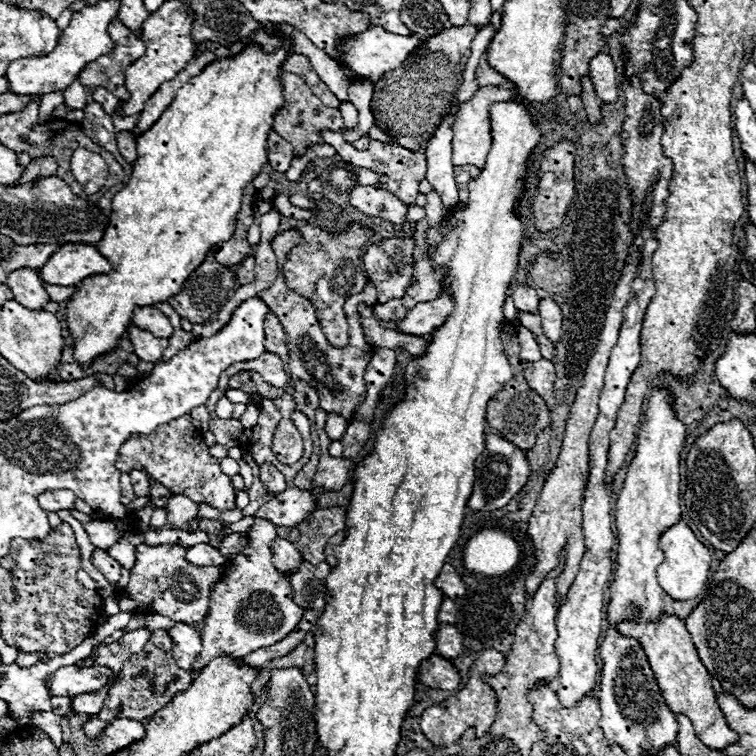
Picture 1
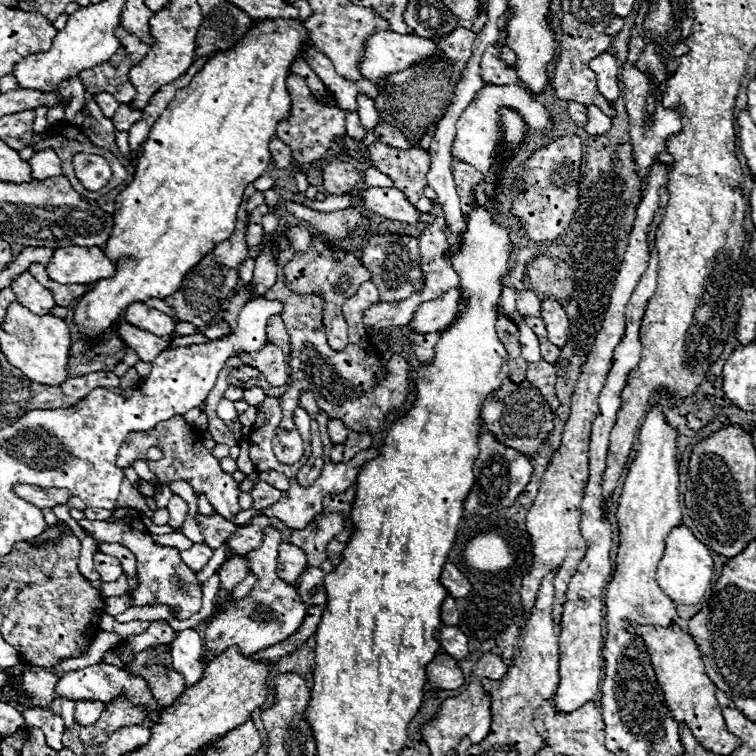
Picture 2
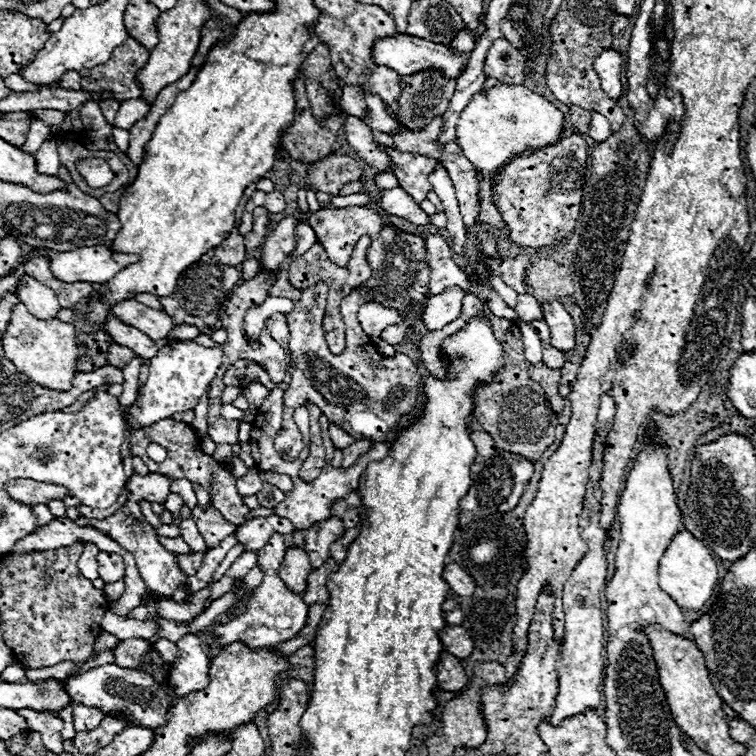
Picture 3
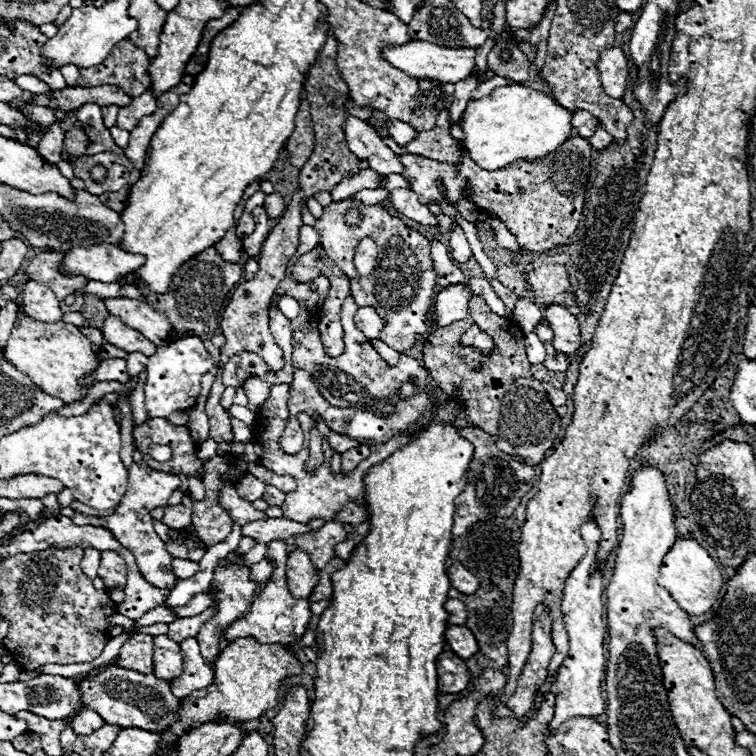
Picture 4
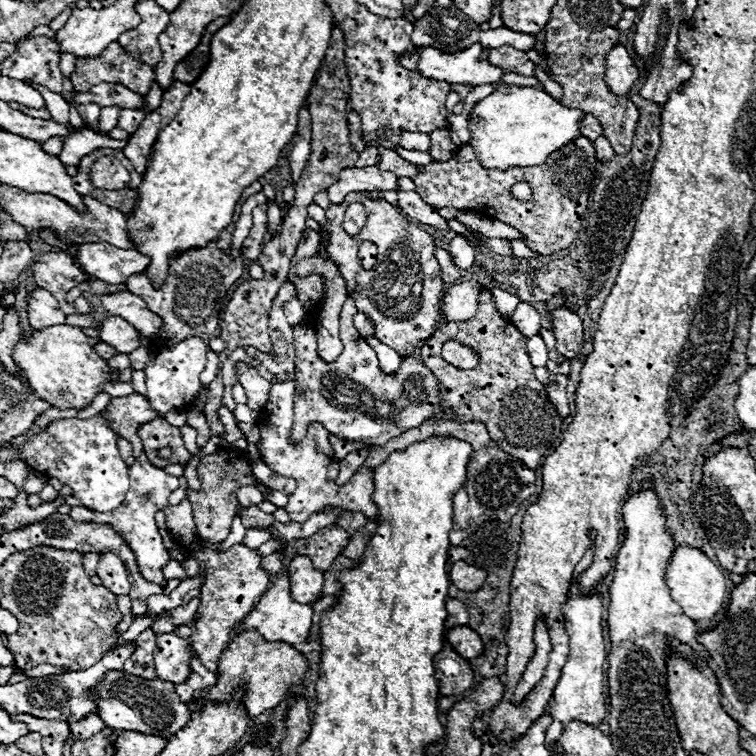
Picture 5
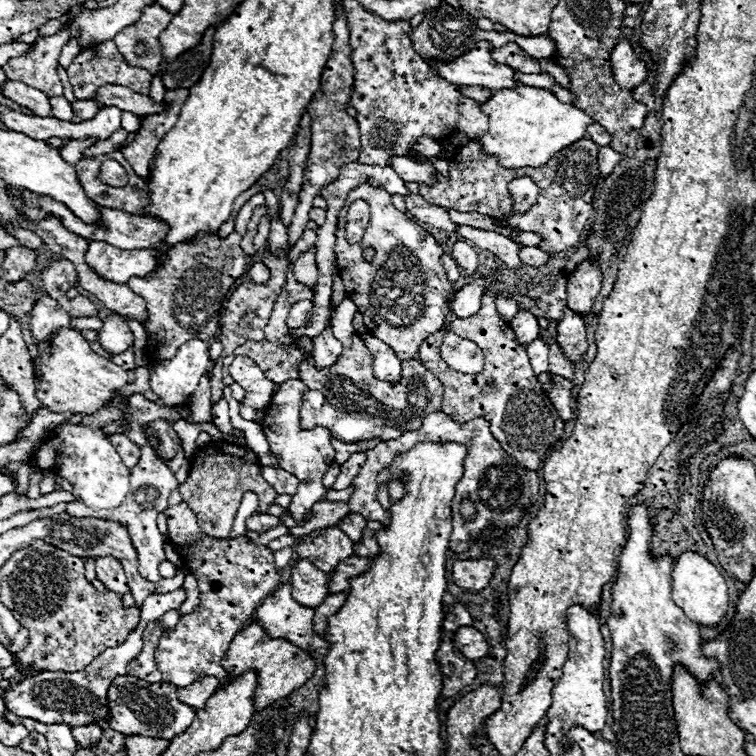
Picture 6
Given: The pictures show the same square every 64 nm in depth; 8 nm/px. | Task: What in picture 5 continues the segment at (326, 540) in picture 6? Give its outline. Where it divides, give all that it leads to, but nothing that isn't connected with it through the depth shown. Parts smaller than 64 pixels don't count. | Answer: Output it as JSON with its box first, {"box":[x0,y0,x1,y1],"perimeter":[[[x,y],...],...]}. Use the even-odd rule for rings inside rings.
{"box":[294,524,348,572],"perimeter":[[[332,524],[310,538],[294,540],[294,550],[302,556],[308,556],[316,570],[326,572],[332,562],[340,556],[340,552],[348,546],[348,540],[348,534],[340,526]]]}

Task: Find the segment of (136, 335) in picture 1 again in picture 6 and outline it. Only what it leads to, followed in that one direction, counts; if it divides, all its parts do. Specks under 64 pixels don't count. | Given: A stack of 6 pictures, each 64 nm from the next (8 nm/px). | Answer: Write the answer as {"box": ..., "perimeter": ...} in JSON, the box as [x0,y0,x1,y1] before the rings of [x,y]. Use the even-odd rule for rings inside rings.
{"box":[98,314,134,356],"perimeter":[[[112,314],[112,316],[104,318],[102,322],[104,324],[98,332],[98,342],[102,344],[102,348],[106,352],[110,352],[112,356],[116,356],[120,352],[126,352],[132,346],[134,336],[132,336],[128,324],[124,322],[124,318],[118,316],[118,314]]]}

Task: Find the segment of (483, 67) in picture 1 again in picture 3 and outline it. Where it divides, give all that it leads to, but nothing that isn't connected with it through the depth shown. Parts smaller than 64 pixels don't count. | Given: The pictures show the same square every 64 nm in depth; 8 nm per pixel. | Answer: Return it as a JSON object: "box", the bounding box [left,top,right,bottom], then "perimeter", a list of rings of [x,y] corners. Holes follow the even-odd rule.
{"box":[484,38,526,84],"perimeter":[[[498,38],[484,60],[484,74],[498,78],[500,84],[524,84],[526,58],[504,38]]]}

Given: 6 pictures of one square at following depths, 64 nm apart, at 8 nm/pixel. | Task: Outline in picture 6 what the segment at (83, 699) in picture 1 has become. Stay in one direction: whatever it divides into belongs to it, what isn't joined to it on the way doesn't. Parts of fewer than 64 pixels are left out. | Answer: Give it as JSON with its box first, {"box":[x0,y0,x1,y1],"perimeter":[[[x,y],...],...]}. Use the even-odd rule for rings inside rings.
{"box":[72,724,102,746],"perimeter":[[[90,724],[90,726],[80,726],[80,728],[72,728],[72,734],[74,734],[74,740],[78,746],[88,746],[88,744],[98,744],[100,742],[100,736],[102,736],[102,728],[96,726],[96,724]]]}

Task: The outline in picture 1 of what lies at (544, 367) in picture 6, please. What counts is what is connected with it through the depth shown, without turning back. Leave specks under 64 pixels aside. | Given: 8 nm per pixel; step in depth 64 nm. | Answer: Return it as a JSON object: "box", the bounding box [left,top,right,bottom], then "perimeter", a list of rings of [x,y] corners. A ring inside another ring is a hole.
{"box":[518,326,540,362],"perimeter":[[[520,326],[518,328],[518,344],[520,344],[520,356],[526,362],[536,362],[540,360],[540,346],[536,342],[536,336],[532,332],[528,332],[528,328]]]}

